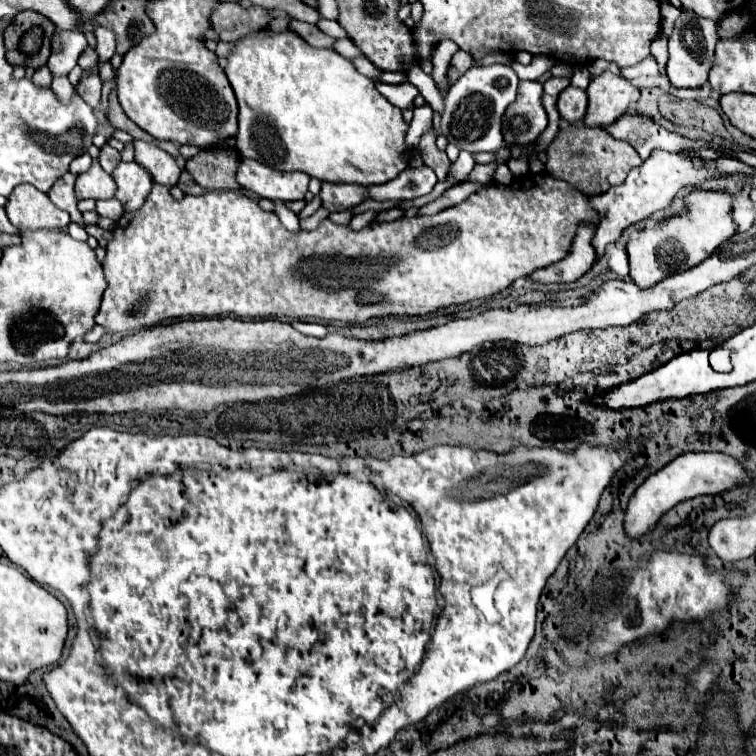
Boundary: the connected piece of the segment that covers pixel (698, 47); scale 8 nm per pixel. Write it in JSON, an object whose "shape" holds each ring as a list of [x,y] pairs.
{"shape":[[[681,10],[681,16],[675,22],[675,28],[669,36],[669,60],[667,76],[675,88],[699,88],[707,82],[707,74],[713,66],[713,54],[717,44],[717,22],[695,16],[695,12]]]}

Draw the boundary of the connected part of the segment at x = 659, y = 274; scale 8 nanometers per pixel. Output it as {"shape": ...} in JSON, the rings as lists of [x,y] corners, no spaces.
{"shape":[[[709,190],[709,202],[705,198],[699,202],[699,208],[691,208],[685,214],[685,222],[667,222],[661,220],[653,228],[645,228],[637,232],[635,238],[627,242],[629,252],[629,268],[631,278],[639,288],[649,288],[657,284],[659,280],[689,270],[695,264],[703,262],[711,252],[723,244],[727,238],[731,238],[737,232],[737,224],[733,220],[733,200],[735,196],[727,192]]]}

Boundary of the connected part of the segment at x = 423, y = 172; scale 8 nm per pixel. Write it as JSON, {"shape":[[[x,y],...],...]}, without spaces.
{"shape":[[[405,168],[397,178],[379,186],[369,186],[369,196],[375,200],[415,200],[429,194],[435,184],[437,176],[431,168]]]}

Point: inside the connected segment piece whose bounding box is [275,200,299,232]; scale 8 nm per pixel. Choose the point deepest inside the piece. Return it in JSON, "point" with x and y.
{"point":[290,221]}

